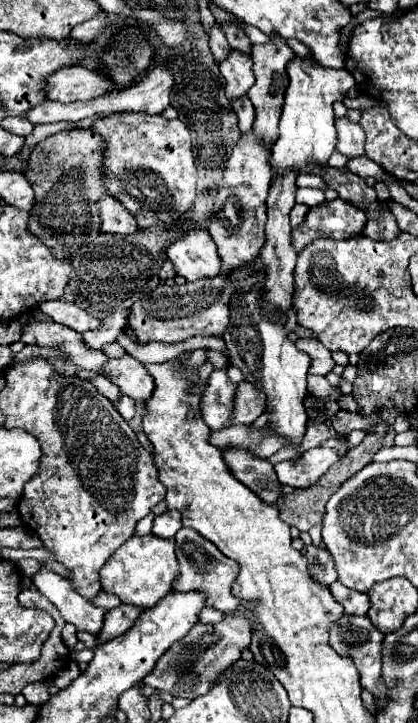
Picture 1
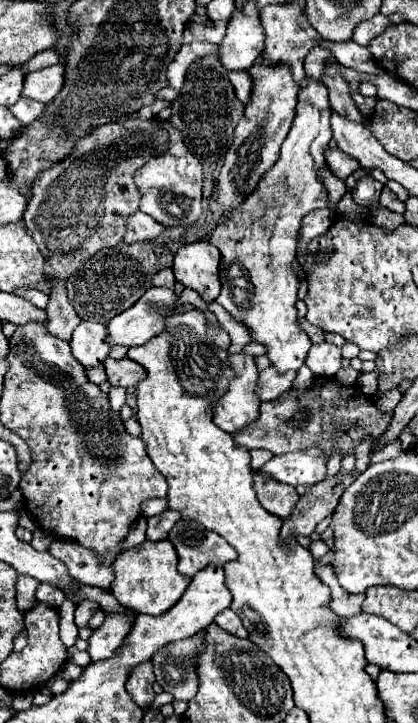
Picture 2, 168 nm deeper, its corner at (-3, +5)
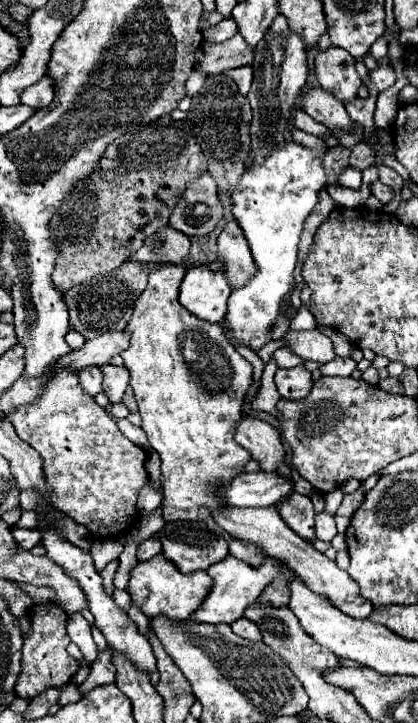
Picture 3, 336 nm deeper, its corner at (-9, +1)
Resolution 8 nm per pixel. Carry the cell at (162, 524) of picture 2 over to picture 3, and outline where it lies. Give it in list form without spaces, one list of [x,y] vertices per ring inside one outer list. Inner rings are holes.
[[[150,538],[144,544],[140,544],[140,548],[138,548],[138,560],[150,560],[152,556],[156,556],[160,552],[162,552],[160,538]]]

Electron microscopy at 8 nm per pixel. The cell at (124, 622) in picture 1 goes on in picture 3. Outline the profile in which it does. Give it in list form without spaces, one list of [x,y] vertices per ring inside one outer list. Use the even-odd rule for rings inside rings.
[[[106,648],[106,650],[98,652],[98,658],[90,666],[90,676],[86,678],[84,684],[80,684],[80,692],[86,694],[88,690],[92,690],[100,684],[110,684],[110,682],[114,682],[114,676],[116,676],[116,668],[112,664],[112,650]]]

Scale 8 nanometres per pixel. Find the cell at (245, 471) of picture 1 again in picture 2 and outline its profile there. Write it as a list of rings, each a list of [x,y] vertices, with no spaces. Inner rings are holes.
[[[254,472],[254,488],[258,494],[260,504],[274,516],[278,518],[288,518],[288,514],[292,514],[292,508],[296,506],[296,500],[300,498],[296,488],[280,484],[272,478],[260,476],[258,472]]]

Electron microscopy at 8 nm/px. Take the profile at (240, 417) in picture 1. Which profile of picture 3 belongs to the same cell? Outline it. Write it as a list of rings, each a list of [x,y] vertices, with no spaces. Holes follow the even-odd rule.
[[[296,366],[290,370],[278,368],[274,382],[278,386],[280,396],[286,400],[302,400],[302,398],[306,398],[306,394],[312,388],[312,376],[302,366]]]

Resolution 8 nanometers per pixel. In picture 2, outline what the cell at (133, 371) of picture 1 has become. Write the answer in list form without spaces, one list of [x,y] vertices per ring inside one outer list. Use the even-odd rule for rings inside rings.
[[[106,358],[104,368],[106,368],[106,380],[110,382],[110,386],[130,388],[144,378],[144,368],[130,358],[120,358],[120,360]]]

